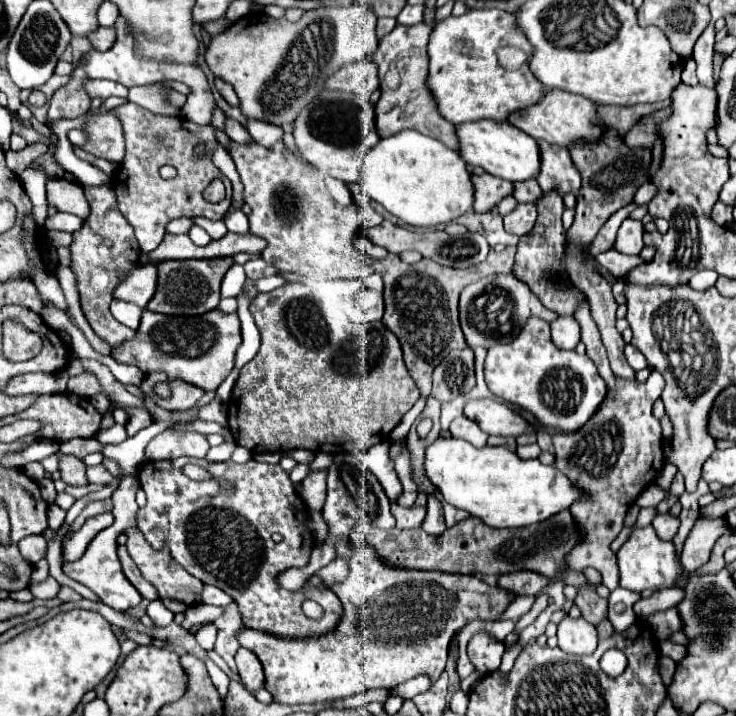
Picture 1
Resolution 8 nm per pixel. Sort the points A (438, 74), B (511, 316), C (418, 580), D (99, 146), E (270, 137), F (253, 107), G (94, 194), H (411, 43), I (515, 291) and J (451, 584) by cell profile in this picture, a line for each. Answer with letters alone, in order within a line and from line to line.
A
B I
C J
D
E
F
G
H

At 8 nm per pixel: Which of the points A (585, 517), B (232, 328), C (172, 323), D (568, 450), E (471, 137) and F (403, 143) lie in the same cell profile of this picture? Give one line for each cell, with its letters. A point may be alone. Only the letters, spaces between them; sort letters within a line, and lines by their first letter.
A D
B C
E
F

